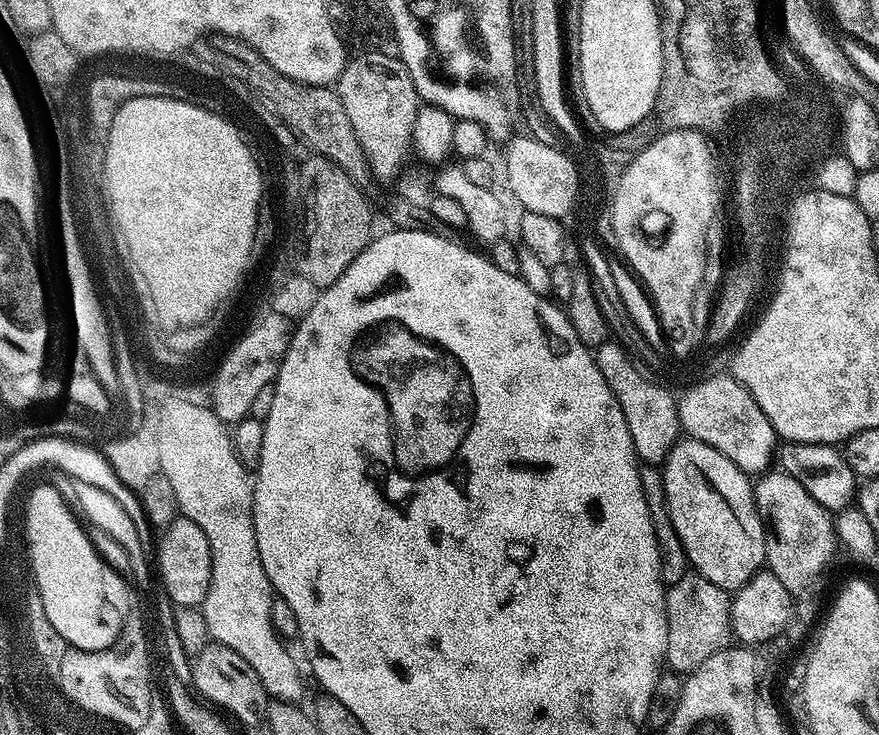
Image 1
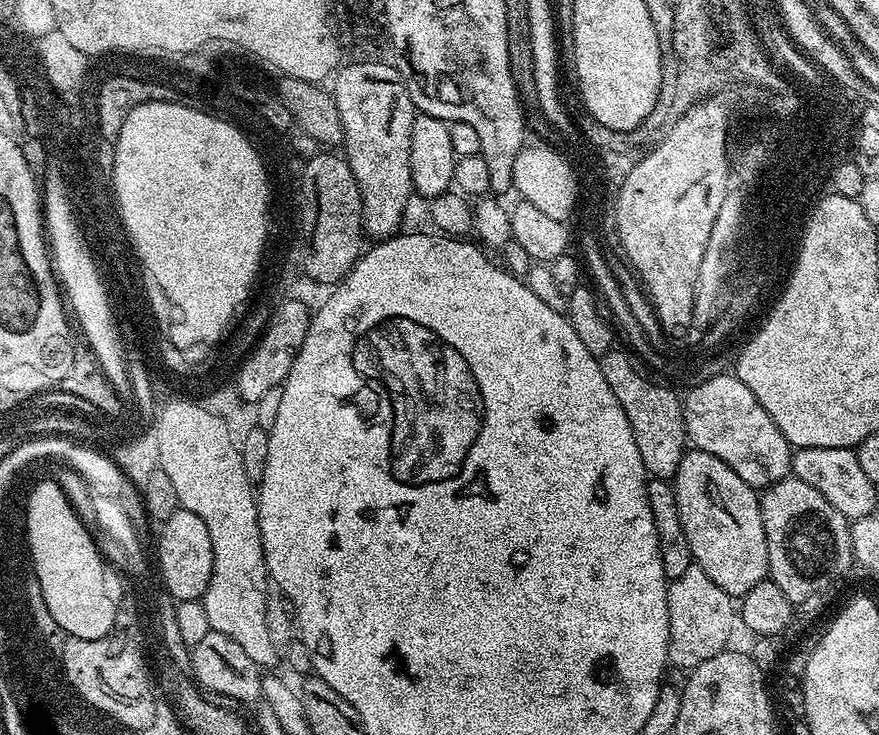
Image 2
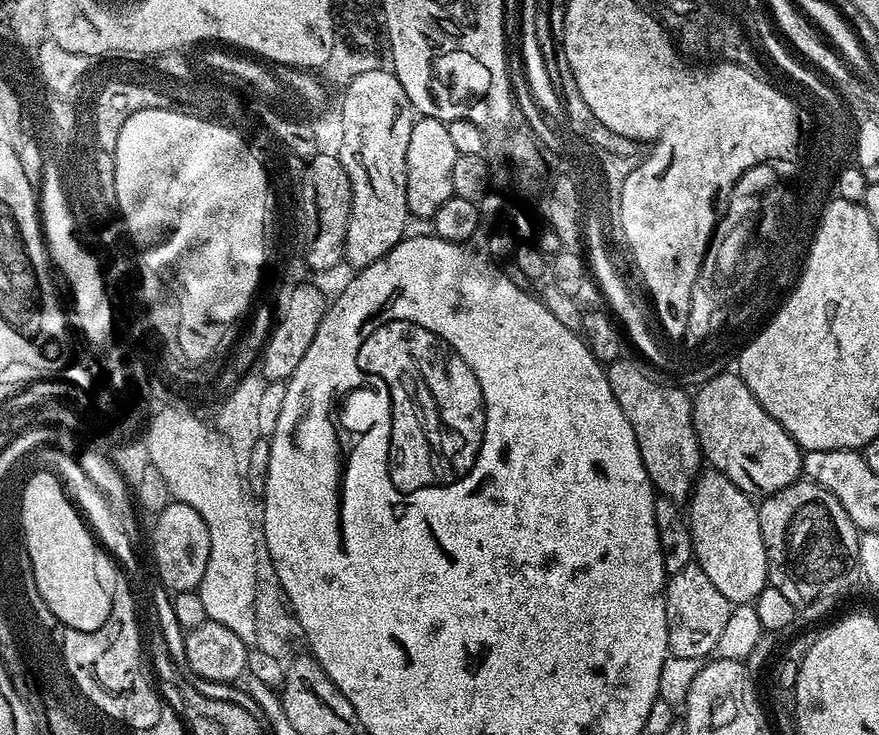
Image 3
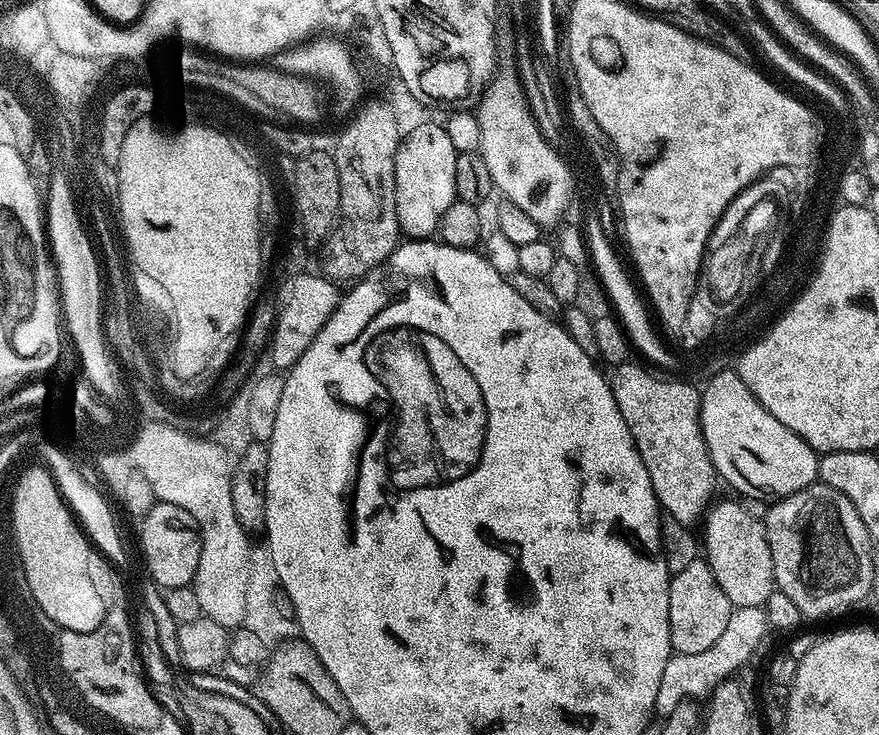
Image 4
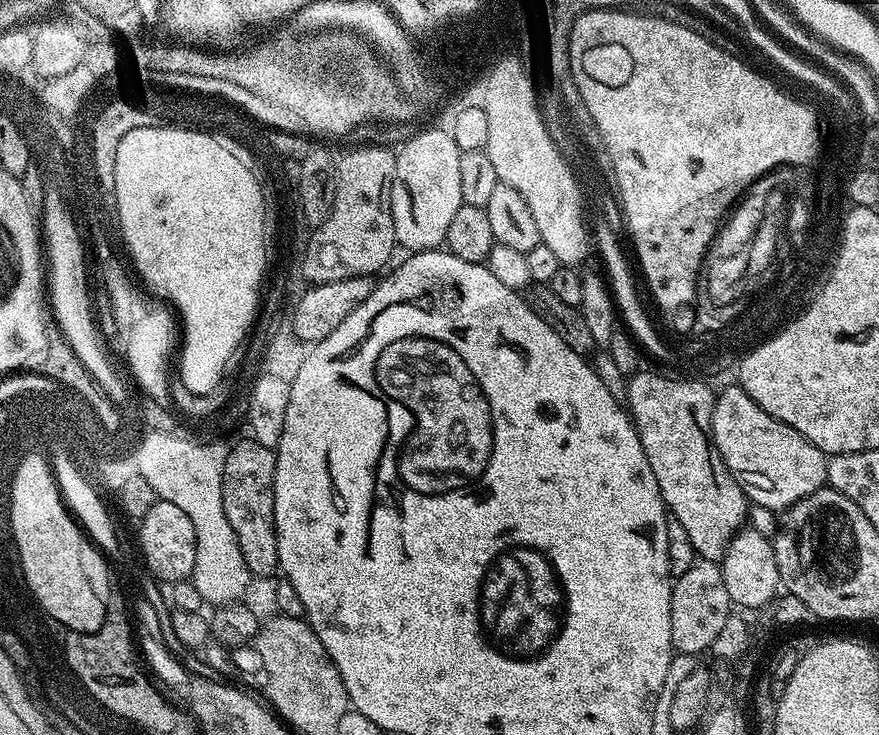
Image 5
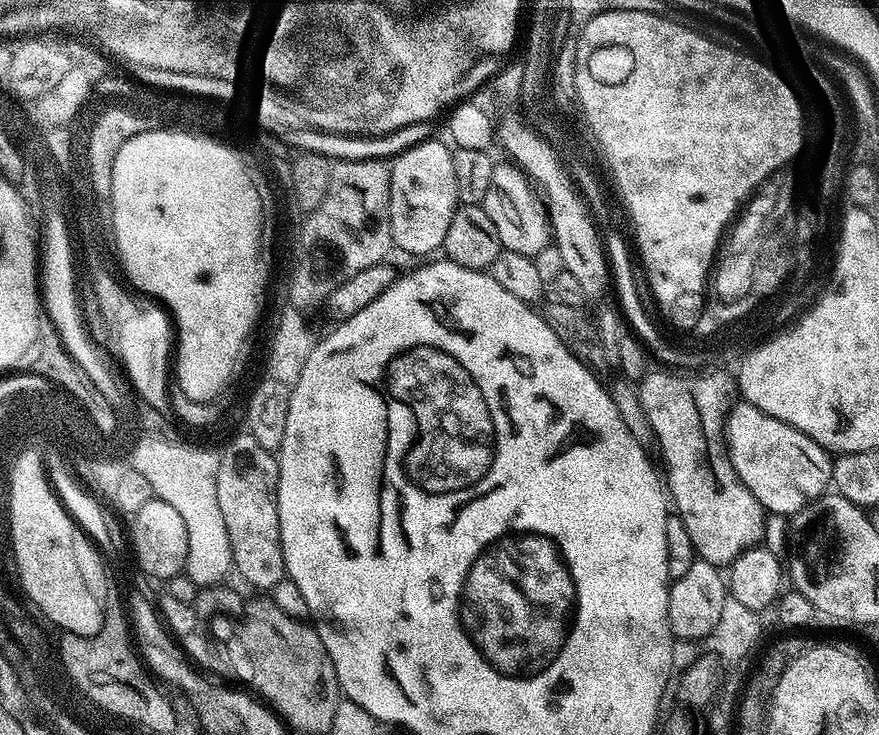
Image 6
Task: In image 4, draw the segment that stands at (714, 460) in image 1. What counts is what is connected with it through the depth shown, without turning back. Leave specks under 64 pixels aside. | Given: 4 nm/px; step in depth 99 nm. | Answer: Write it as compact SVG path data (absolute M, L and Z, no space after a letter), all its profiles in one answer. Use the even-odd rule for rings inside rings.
M735 499L718 504L707 513L703 521L703 555L710 570L714 570L714 578L718 578L718 586L722 586L722 594L730 598L733 606L763 608L776 588L774 566L770 558L770 546L766 542L764 525L761 521L750 518Z

